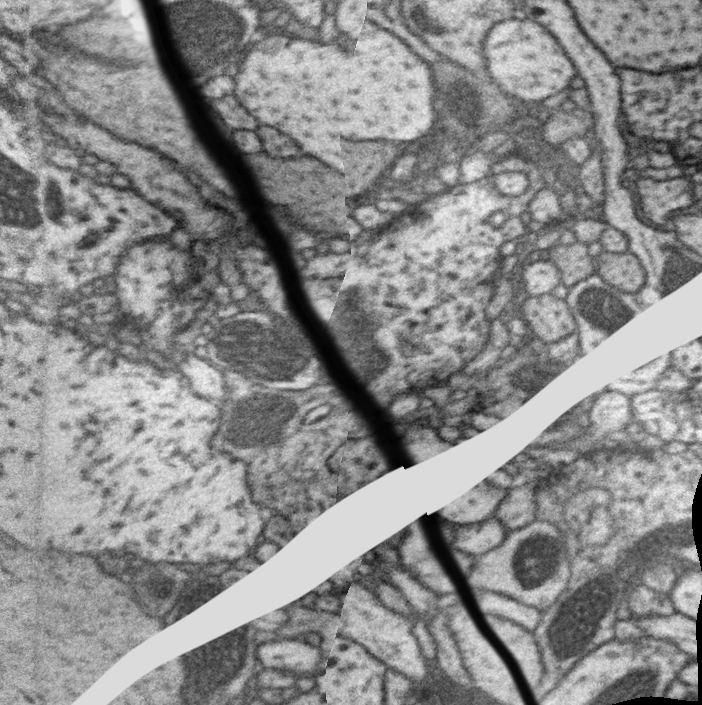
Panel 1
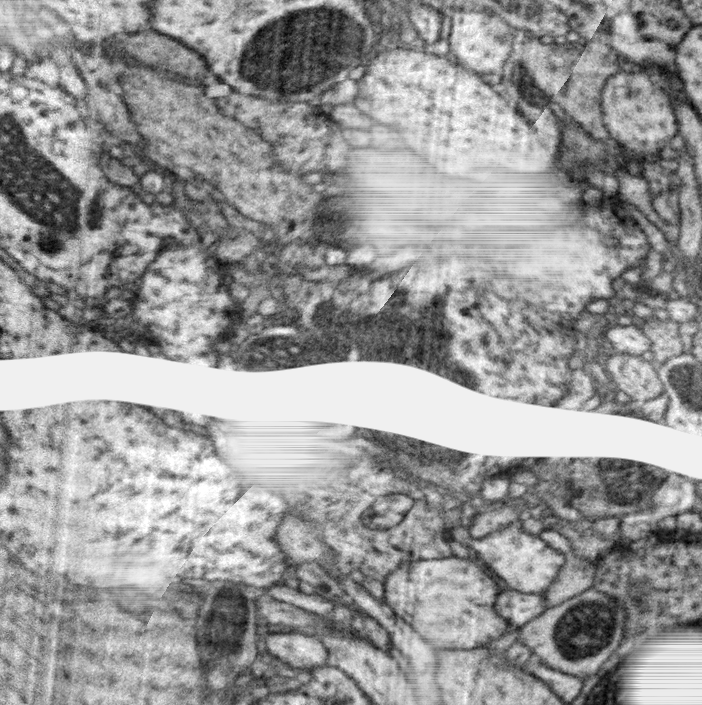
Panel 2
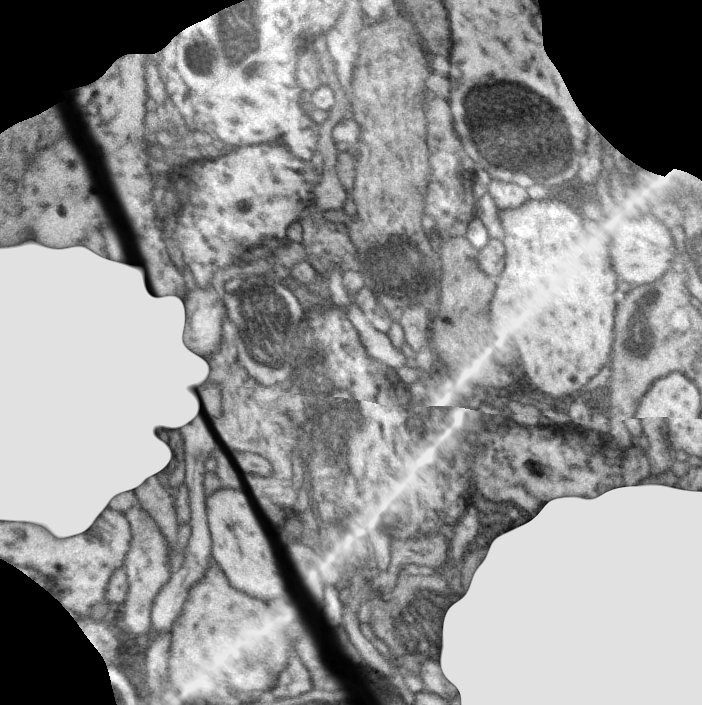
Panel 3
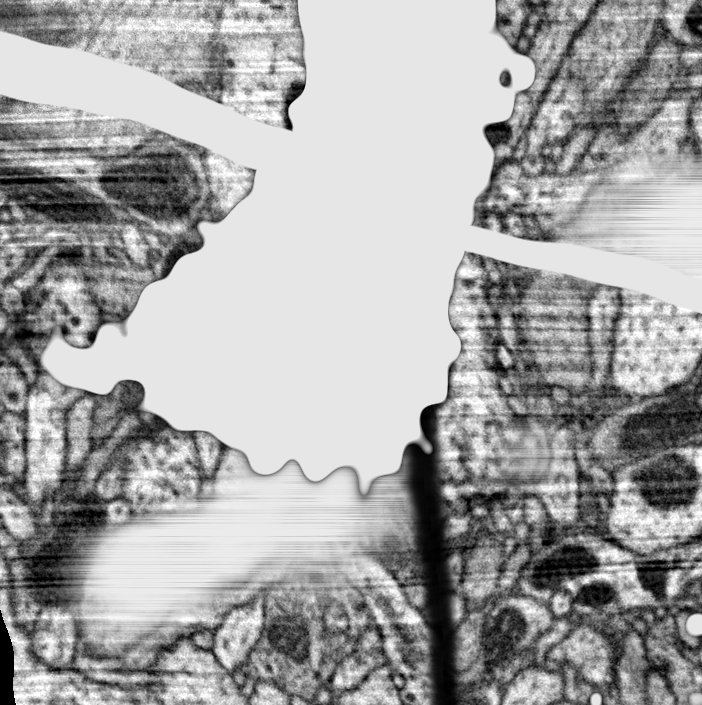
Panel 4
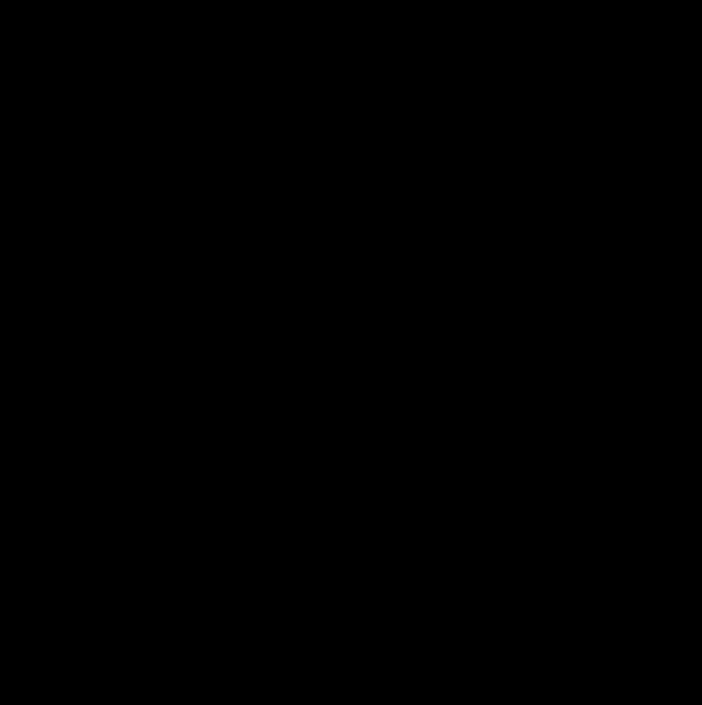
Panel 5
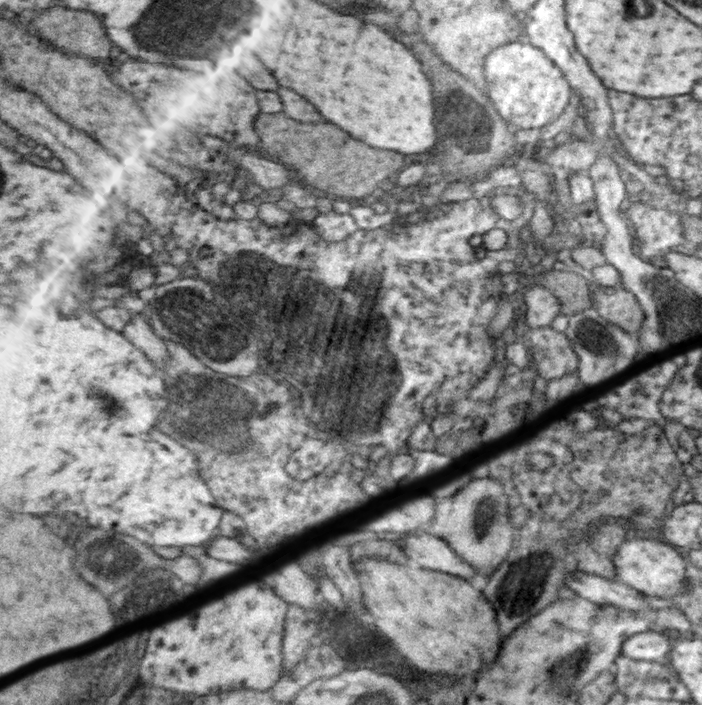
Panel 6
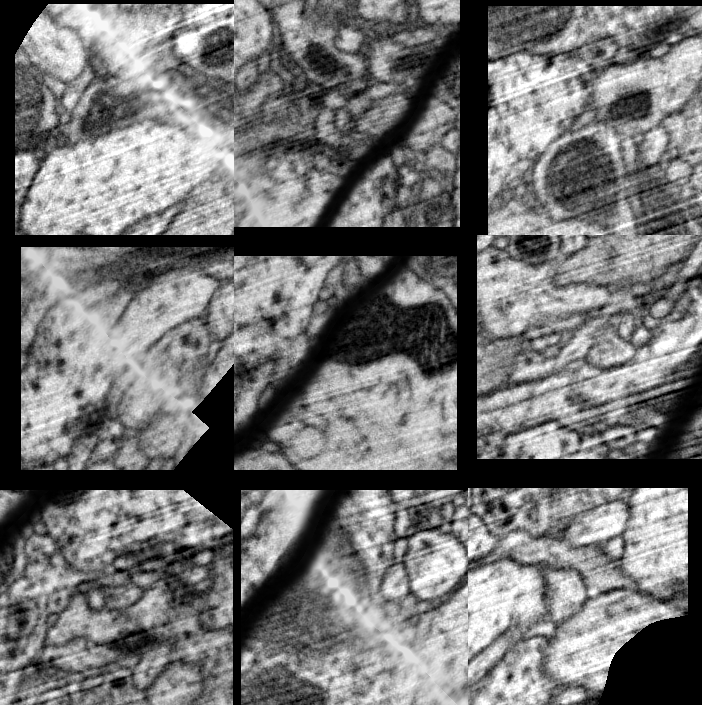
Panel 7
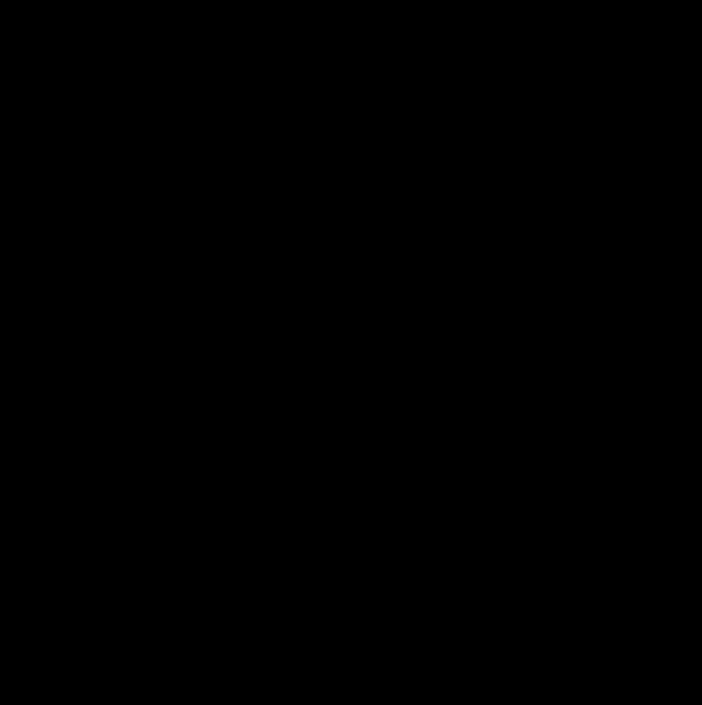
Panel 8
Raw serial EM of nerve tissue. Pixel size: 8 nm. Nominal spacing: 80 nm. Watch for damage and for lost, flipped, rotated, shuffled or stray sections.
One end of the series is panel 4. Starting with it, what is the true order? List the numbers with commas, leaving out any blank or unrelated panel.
4, 7, 6, 1, 2, 3

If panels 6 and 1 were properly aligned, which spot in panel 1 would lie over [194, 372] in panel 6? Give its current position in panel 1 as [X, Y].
[241, 392]

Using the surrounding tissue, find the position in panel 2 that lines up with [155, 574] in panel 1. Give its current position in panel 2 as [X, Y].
[182, 589]

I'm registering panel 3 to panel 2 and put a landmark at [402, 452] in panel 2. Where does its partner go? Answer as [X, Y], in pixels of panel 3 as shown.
[310, 434]

